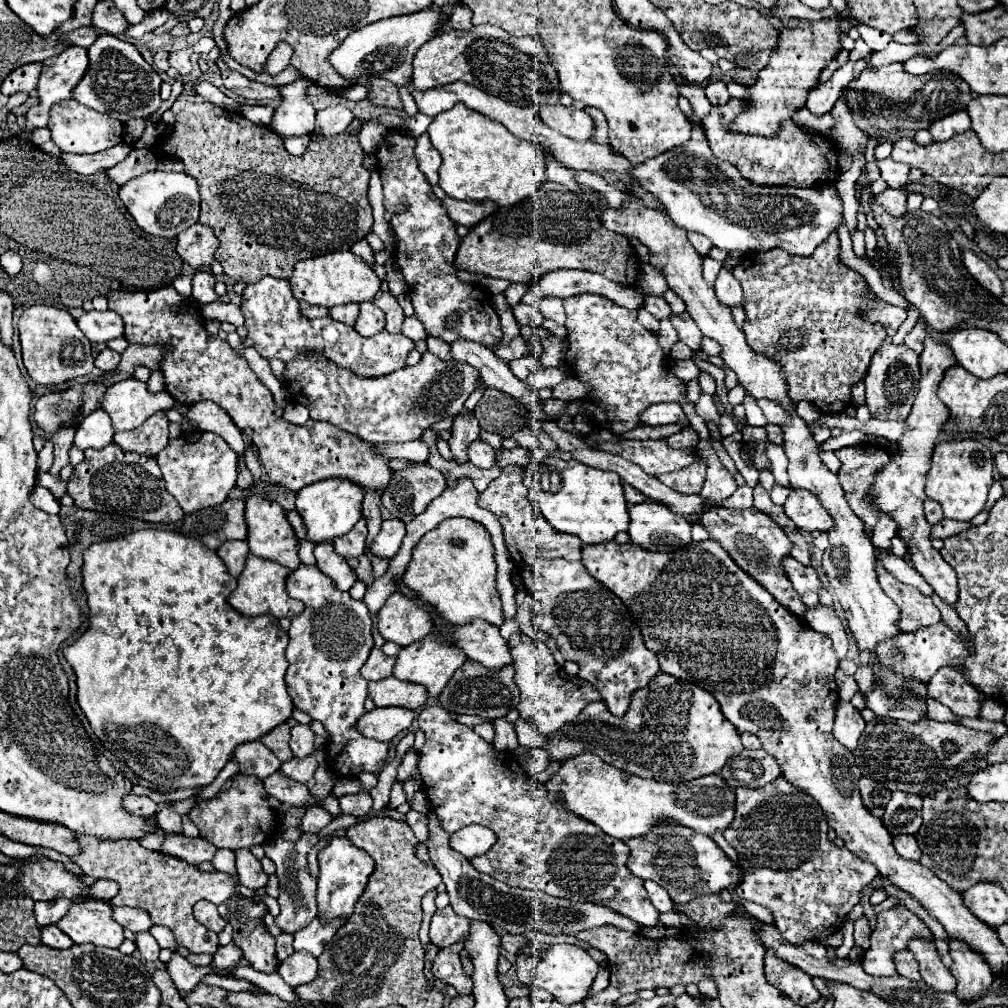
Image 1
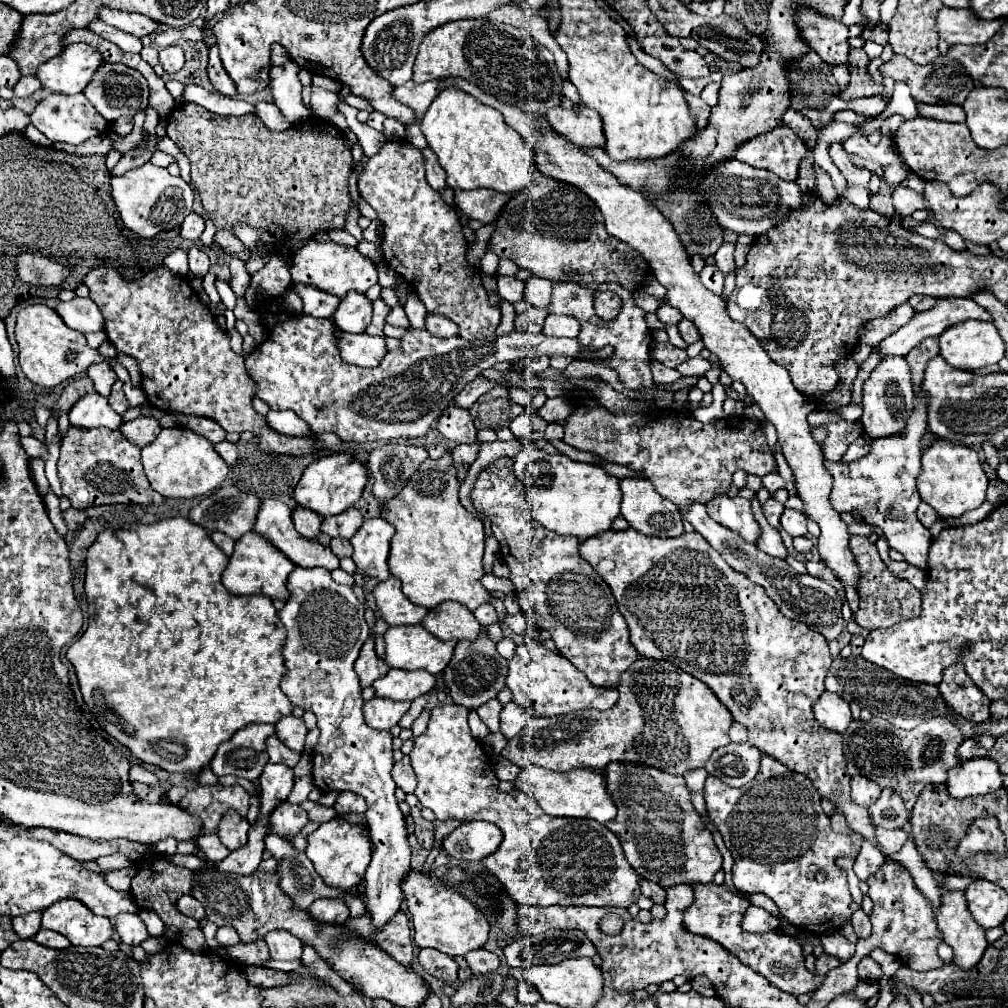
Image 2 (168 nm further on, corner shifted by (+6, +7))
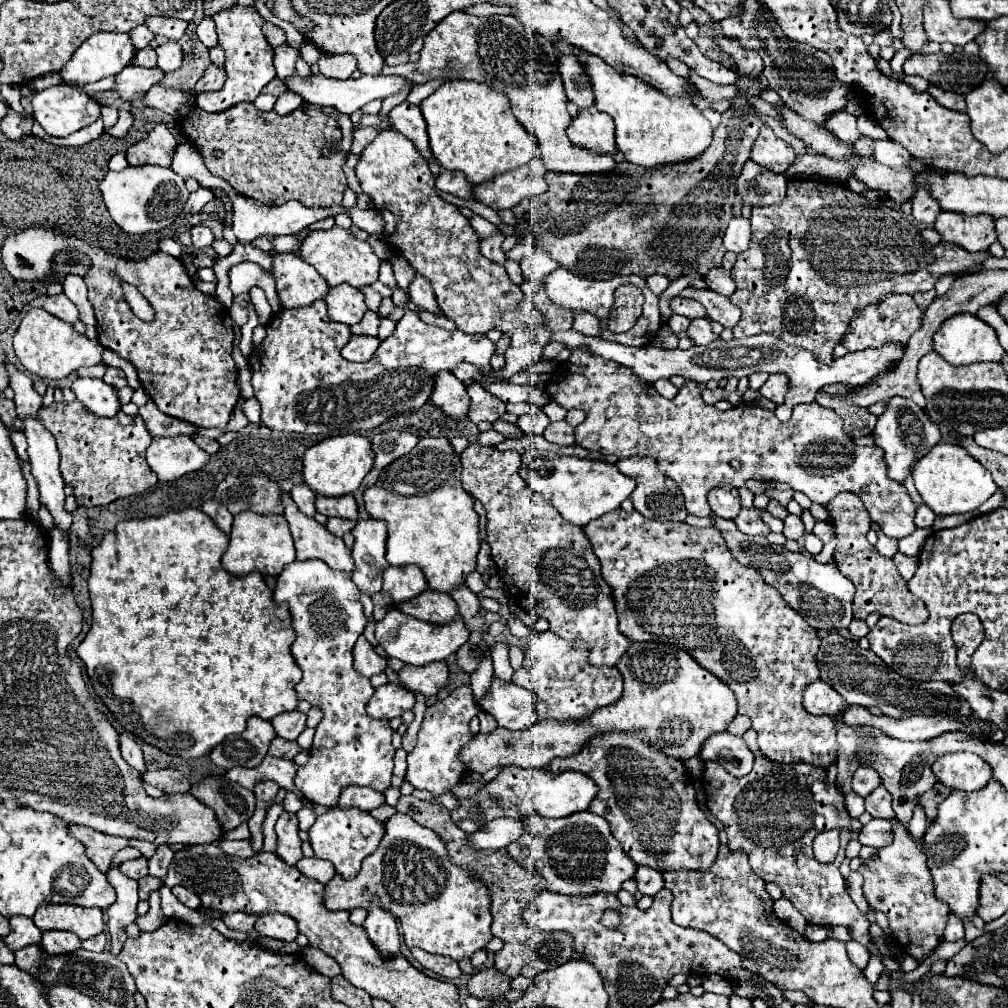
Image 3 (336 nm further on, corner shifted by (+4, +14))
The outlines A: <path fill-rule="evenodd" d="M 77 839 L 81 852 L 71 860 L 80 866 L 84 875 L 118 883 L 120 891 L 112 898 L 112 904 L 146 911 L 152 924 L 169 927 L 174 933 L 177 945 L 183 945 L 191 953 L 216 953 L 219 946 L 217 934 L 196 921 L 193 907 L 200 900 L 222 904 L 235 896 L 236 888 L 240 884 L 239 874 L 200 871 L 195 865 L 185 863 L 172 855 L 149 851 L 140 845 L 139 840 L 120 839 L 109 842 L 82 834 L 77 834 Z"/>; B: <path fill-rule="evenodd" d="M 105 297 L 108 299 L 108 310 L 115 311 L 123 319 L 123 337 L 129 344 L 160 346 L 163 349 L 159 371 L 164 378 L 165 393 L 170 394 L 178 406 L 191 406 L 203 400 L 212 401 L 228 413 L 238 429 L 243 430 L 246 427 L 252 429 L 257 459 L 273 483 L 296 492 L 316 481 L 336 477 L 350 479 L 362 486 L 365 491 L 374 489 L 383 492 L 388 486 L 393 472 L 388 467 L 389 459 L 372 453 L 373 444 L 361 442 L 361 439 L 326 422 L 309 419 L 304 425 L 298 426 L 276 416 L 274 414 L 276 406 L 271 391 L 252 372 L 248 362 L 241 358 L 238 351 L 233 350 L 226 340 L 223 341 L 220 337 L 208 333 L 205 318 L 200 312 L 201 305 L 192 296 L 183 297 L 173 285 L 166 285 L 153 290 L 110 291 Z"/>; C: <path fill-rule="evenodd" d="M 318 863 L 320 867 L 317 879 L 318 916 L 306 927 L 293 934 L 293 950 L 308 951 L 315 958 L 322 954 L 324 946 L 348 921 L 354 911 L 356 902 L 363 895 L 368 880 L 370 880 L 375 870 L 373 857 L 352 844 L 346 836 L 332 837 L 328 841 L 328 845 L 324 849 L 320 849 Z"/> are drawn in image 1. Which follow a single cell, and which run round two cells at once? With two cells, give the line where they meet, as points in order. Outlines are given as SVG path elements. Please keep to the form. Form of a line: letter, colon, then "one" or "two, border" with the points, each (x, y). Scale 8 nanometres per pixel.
A: one
B: one
C: two, border (317, 917), (324, 922), (340, 916), (347, 918)

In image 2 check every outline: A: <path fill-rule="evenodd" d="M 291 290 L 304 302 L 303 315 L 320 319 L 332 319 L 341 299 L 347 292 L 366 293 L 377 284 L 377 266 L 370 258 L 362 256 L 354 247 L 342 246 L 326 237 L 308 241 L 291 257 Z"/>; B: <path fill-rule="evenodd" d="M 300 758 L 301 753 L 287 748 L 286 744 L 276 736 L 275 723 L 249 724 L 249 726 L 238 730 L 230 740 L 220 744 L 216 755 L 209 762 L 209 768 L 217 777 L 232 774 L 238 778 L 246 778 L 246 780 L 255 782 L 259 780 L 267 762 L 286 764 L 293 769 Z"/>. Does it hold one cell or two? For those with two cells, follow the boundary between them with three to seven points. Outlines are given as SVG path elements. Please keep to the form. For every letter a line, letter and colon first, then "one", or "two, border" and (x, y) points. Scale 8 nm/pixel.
A: two, border (291, 285), (296, 283), (309, 284), (336, 295), (340, 299)
B: two, border (274, 733), (265, 741), (269, 760)

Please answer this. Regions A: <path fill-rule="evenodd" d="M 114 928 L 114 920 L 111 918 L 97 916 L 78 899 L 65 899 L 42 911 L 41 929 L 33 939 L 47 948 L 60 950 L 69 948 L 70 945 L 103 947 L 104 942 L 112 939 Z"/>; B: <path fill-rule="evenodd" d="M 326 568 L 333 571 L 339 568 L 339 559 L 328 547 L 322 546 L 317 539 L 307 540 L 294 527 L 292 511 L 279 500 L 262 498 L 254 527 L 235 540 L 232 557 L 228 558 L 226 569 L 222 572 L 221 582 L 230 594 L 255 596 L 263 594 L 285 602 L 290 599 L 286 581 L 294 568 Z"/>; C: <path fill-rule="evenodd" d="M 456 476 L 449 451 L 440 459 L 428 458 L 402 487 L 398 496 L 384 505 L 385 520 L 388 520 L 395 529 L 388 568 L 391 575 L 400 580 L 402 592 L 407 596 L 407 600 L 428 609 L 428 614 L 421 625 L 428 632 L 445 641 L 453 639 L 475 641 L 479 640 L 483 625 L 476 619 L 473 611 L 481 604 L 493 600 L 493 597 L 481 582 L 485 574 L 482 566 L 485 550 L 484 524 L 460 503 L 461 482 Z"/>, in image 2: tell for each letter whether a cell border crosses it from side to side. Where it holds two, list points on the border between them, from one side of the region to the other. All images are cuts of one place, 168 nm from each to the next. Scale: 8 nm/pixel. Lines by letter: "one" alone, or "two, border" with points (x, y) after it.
A: two, border (41, 928), (46, 927), (61, 933), (71, 944)
B: two, border (252, 531), (255, 531), (269, 541), (297, 566)
C: two, border (428, 611), (447, 600), (458, 601), (472, 611)

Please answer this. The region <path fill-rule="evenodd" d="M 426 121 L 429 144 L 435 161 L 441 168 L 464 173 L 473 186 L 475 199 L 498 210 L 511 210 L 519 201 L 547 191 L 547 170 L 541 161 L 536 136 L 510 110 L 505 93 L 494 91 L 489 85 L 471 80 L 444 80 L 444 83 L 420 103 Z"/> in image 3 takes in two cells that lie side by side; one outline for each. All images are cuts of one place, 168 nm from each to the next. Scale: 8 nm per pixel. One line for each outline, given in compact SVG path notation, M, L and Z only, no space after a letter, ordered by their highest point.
M444 80L444 83L432 95L426 97L419 107L426 121L429 144L435 161L439 162L443 169L464 173L472 186L527 165L534 156L540 155L536 136L514 117L507 95L494 91L482 82Z
M534 156L527 165L507 171L490 181L473 186L475 199L498 210L511 210L519 201L547 191L547 170L541 156Z

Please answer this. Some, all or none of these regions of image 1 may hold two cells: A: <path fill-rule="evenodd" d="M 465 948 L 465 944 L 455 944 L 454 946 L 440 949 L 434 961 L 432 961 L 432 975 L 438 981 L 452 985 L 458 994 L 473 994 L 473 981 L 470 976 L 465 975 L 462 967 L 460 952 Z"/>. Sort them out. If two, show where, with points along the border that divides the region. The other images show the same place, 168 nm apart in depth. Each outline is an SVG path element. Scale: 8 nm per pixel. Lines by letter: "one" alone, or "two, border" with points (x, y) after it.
A: one

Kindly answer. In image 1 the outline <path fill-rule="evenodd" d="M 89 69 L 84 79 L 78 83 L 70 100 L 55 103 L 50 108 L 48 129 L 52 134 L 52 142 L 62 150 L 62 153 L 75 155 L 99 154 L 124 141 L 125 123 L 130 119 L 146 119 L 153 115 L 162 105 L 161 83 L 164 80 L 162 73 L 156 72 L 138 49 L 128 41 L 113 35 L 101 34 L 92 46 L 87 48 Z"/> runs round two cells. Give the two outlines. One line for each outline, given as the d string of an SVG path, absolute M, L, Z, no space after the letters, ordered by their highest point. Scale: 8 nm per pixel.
M101 34L87 51L89 69L73 91L75 101L104 113L124 125L130 119L146 119L158 111L163 102L161 83L164 77L143 59L132 43L122 41L113 35Z
M74 98L52 105L49 118L47 127L52 134L52 142L62 150L62 153L99 154L99 152L108 150L124 141L124 124L95 109L81 105Z

